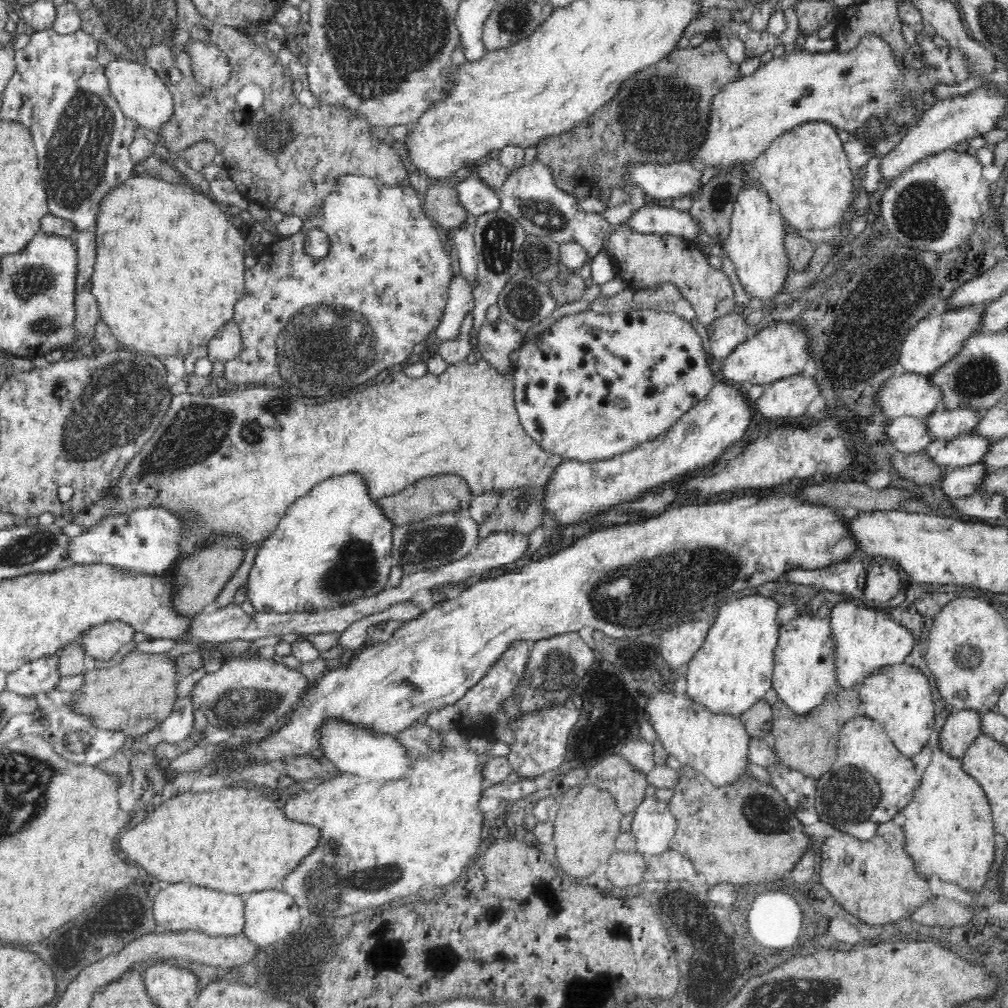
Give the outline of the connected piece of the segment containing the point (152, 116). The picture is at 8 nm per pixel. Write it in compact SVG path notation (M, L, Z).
M113 55L103 71L108 79L111 95L118 101L124 115L130 117L138 126L158 132L162 123L172 116L173 96L154 67L130 57Z

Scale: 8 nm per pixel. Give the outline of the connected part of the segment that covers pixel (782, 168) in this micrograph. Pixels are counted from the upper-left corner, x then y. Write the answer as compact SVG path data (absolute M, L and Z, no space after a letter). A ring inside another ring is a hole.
M822 121L804 123L782 133L752 162L752 171L758 177L756 183L767 193L791 231L832 228L852 204L855 177L842 143L833 124Z

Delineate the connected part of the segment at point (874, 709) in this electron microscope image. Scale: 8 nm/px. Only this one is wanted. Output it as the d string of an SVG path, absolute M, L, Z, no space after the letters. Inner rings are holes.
M900 663L881 666L861 679L856 690L865 716L881 724L896 748L906 757L919 754L934 728L934 703L926 676L914 667Z

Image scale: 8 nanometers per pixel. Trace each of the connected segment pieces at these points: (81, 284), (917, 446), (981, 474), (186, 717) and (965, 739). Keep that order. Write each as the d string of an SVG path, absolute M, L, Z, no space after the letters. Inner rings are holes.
M92 230L74 234L74 241L77 246L77 272L76 286L74 286L74 294L80 294L90 283L92 274L94 273L93 264L96 260L96 235Z
M901 416L890 419L886 428L893 450L913 453L926 450L936 437L930 433L928 416Z
M984 461L954 468L942 476L940 490L950 501L974 494L978 492L978 486L984 482L991 470Z
M180 697L174 704L174 710L162 721L162 736L168 742L181 742L194 728L194 703L192 698Z
M949 709L939 736L939 746L956 758L963 758L968 747L982 734L982 714L976 709Z

